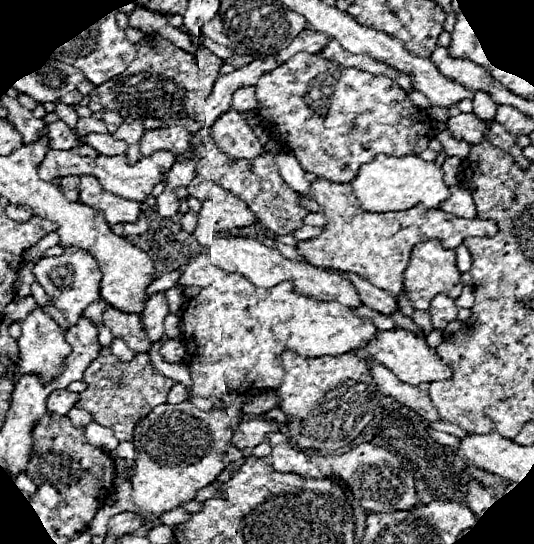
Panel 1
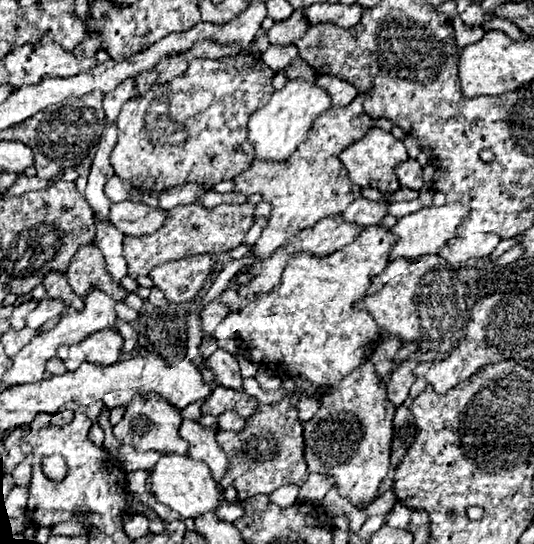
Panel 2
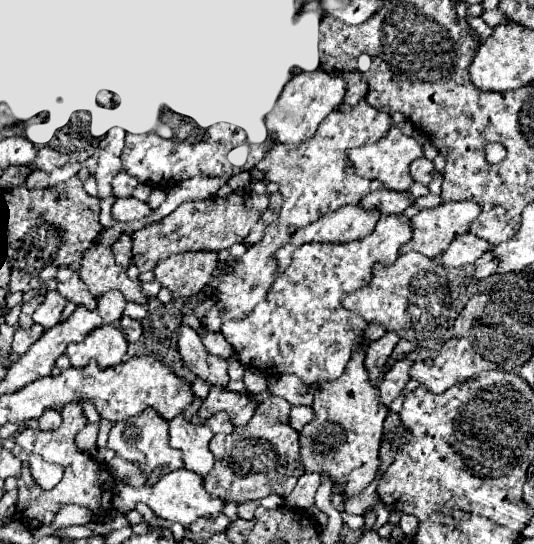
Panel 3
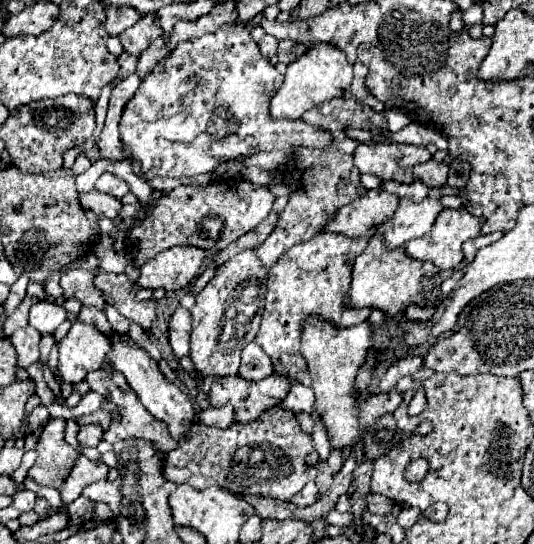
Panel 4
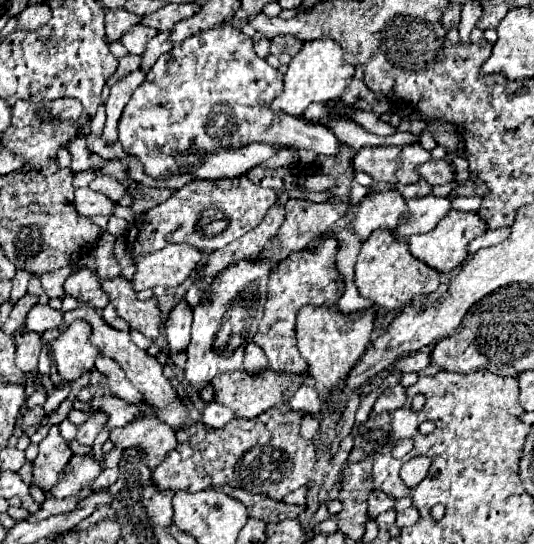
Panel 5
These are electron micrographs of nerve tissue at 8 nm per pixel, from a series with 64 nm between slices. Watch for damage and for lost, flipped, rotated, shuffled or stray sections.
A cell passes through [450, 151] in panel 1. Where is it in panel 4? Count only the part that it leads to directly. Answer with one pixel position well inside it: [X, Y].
[269, 46]

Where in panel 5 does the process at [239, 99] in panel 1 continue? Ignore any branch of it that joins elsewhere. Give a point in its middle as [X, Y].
[113, 189]

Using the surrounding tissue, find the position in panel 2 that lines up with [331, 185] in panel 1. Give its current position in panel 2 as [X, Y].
[241, 177]

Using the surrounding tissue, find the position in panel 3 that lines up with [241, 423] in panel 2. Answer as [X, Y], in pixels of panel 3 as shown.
[232, 427]

